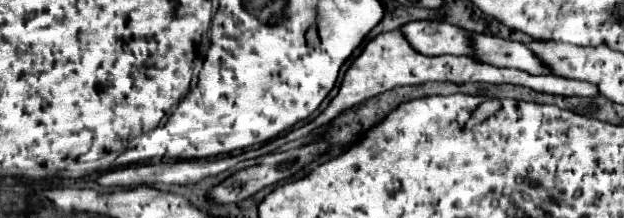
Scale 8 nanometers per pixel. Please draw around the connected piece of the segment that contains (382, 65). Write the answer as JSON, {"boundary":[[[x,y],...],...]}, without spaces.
{"boundary":[[[393,30],[393,32],[383,32],[383,34],[377,34],[375,38],[371,38],[367,44],[365,44],[365,48],[361,50],[361,54],[353,60],[353,64],[349,66],[349,70],[345,72],[345,76],[343,76],[343,82],[341,82],[341,88],[339,88],[339,94],[329,102],[329,106],[325,108],[325,112],[321,112],[315,119],[306,123],[301,128],[293,129],[287,132],[286,134],[280,135],[276,137],[276,142],[269,143],[278,143],[278,148],[283,144],[298,140],[302,137],[307,136],[309,133],[318,129],[319,126],[323,126],[323,124],[327,124],[331,118],[335,118],[339,112],[343,112],[343,110],[347,110],[347,108],[351,108],[351,106],[355,106],[355,104],[359,104],[359,102],[363,102],[363,100],[367,100],[367,98],[371,98],[371,96],[377,96],[377,94],[381,94],[381,92],[385,92],[385,90],[391,90],[391,88],[397,88],[397,86],[417,86],[417,84],[425,84],[425,82],[455,82],[455,84],[463,84],[463,82],[489,82],[489,84],[519,84],[519,86],[527,86],[527,88],[531,88],[531,90],[537,90],[537,92],[545,92],[545,94],[561,94],[561,96],[599,96],[597,94],[597,90],[593,90],[593,86],[589,86],[589,82],[573,82],[573,80],[569,80],[569,78],[557,78],[557,76],[533,76],[533,74],[529,74],[529,72],[523,72],[523,70],[513,70],[513,68],[499,68],[499,66],[489,66],[489,64],[485,64],[485,62],[475,62],[473,58],[469,58],[469,56],[449,56],[449,54],[445,54],[445,56],[423,56],[423,54],[417,54],[411,46],[409,46],[409,42],[405,42],[405,38],[401,38],[401,32],[399,30]]]}

